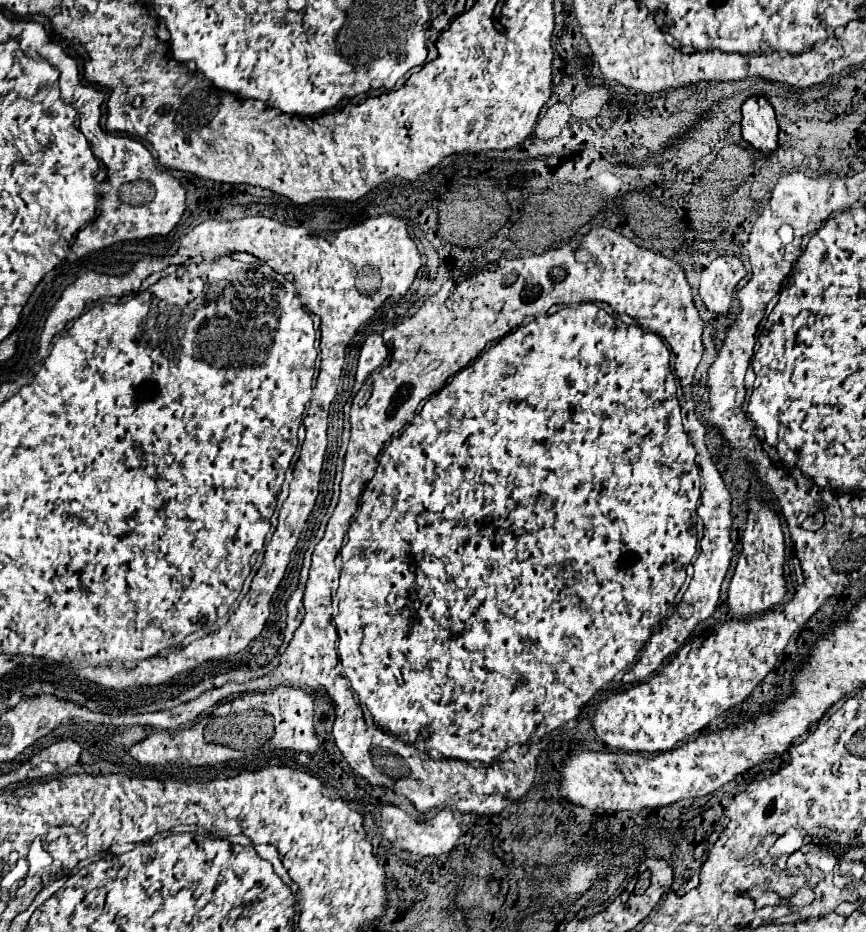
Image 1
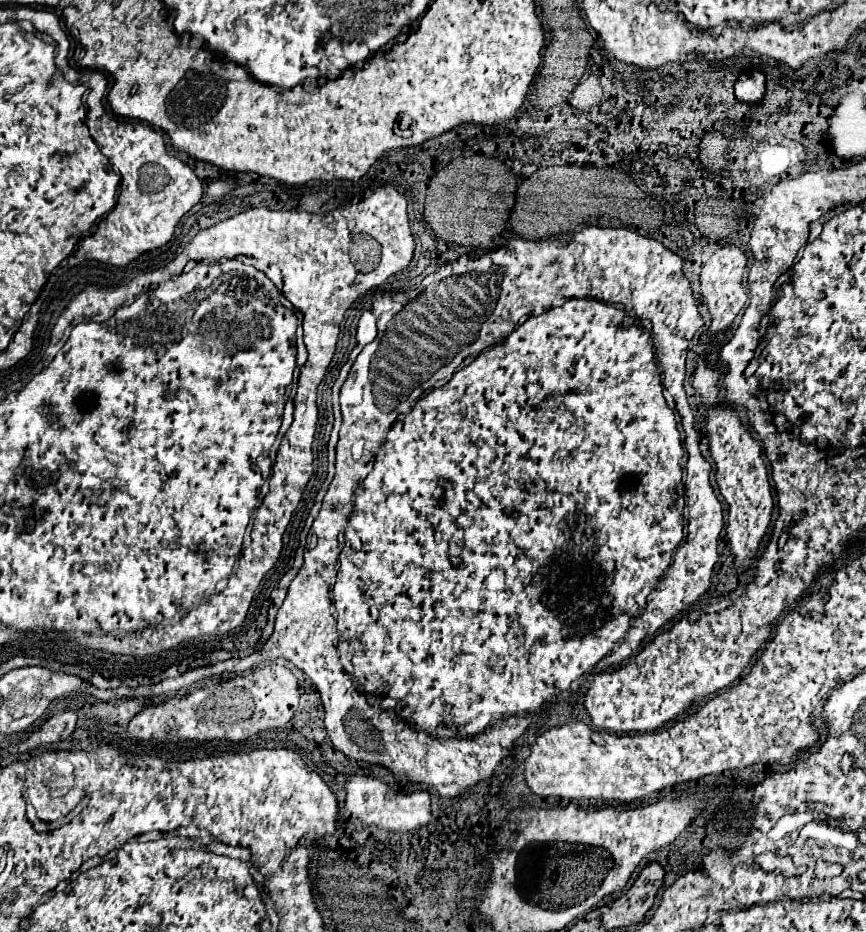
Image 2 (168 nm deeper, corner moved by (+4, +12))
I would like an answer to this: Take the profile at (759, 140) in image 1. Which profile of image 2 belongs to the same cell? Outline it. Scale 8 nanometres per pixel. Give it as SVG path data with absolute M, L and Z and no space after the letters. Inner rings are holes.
M751 68L741 72L735 82L735 96L739 102L761 102L765 96L765 76L761 70Z

